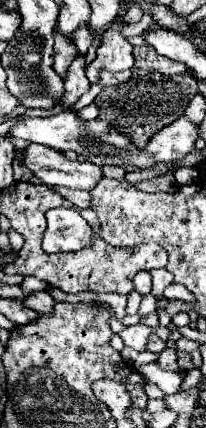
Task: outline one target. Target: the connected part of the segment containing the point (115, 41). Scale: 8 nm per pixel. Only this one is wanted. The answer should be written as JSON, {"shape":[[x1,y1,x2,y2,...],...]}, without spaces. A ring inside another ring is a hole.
{"shape":[[116,23,112,29,104,33,102,47,96,51,96,59,88,65,86,75,92,85,98,83,100,71,124,71,132,69,134,57,132,57,132,45,128,39,120,33,124,23]]}

